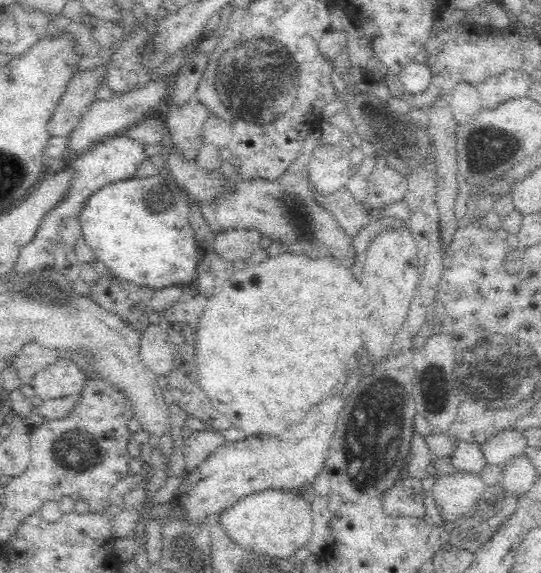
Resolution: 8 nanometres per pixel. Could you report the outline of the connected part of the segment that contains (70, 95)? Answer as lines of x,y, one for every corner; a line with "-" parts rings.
106,65
96,66
73,75
60,96
52,116
48,118
46,129
51,138
62,138
72,133
78,126
82,114
88,112
95,100
95,92
100,82
106,82

